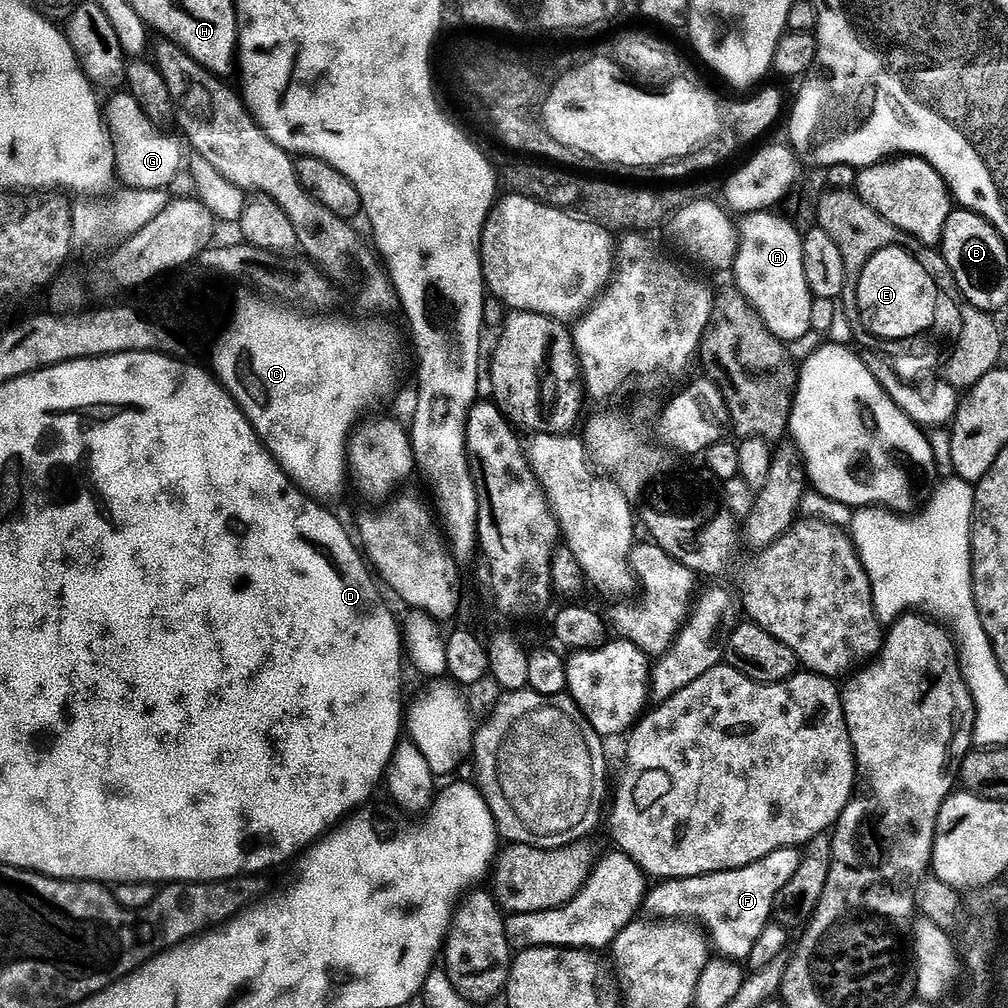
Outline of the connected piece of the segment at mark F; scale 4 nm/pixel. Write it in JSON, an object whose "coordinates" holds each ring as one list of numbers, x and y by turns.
{"coordinates":[[783,848,741,868,694,878,665,880,647,893,646,912,648,910,650,915,657,916,655,919,660,922,697,920,704,924,703,931,711,947,715,951,717,948,721,957,733,962,747,961,748,955,754,950,754,942,758,942,762,930,773,919,776,895,782,886,786,886,786,882,790,882,794,870,798,870,801,855,800,848]]}

